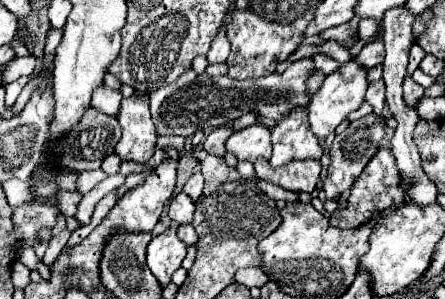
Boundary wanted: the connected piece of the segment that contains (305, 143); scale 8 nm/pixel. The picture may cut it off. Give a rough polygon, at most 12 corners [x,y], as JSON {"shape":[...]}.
{"shape":[[293,109],[271,129],[281,167],[291,159],[319,159],[307,109]]}

